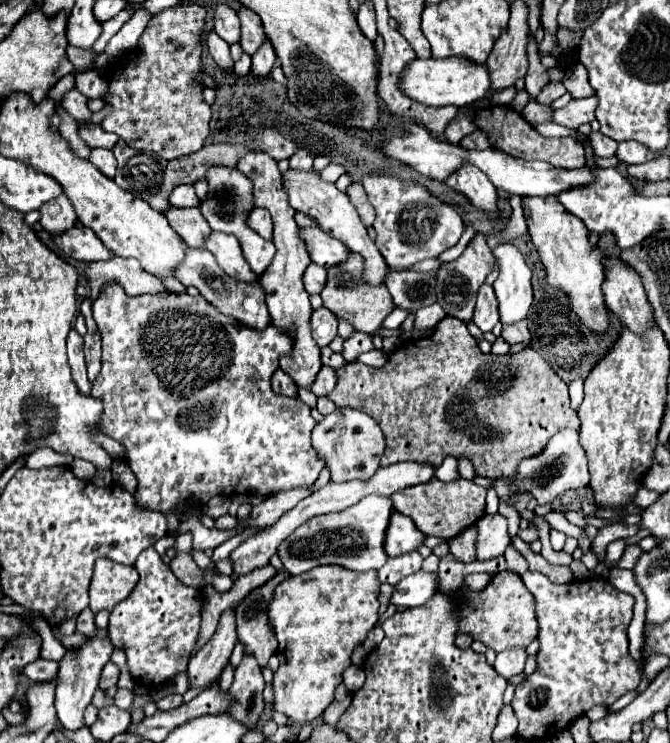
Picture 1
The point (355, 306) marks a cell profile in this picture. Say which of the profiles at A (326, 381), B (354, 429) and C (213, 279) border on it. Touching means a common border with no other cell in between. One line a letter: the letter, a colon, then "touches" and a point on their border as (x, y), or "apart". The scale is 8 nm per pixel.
A: apart
B: apart
C: apart

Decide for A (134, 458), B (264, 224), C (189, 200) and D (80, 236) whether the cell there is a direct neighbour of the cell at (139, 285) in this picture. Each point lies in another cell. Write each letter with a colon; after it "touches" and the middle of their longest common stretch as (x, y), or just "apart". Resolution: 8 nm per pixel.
A: touches (126, 292)
B: apart
C: apart
D: touches (99, 260)

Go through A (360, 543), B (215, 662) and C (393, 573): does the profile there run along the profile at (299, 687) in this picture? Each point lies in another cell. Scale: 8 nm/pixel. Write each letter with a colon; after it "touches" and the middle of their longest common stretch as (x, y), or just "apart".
A: touches (334, 565)
B: apart
C: touches (378, 577)

